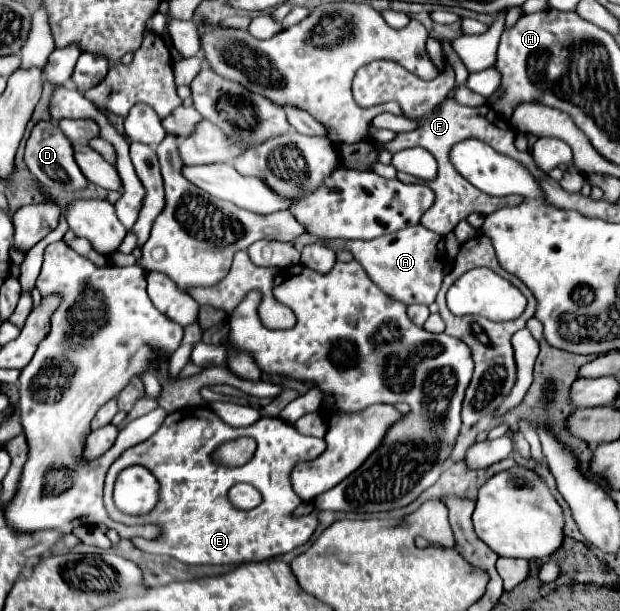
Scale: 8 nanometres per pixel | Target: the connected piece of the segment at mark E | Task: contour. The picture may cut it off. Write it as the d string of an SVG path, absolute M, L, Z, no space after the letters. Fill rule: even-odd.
M207 407L181 409L167 415L165 423L151 439L123 451L119 459L111 465L111 469L107 471L105 491L103 491L105 509L113 521L125 525L147 525L147 523L161 525L159 537L133 539L133 543L141 541L135 547L139 547L145 553L171 555L173 559L186 565L241 564L243 561L261 561L261 559L279 557L309 541L309 537L317 527L317 511L299 519L291 517L291 511L301 503L301 499L291 489L289 473L299 461L319 457L323 449L325 449L323 439L305 437L293 425L281 419L263 417L249 427L235 429L229 427L225 421L221 421ZM243 435L249 435L257 441L257 451L253 459L241 467L231 467L231 469L217 467L209 457L211 451L217 445ZM135 463L151 469L157 481L161 483L157 507L141 517L133 517L117 511L111 499L117 473ZM235 483L253 485L263 497L261 505L251 511L235 509L227 499L227 491Z

